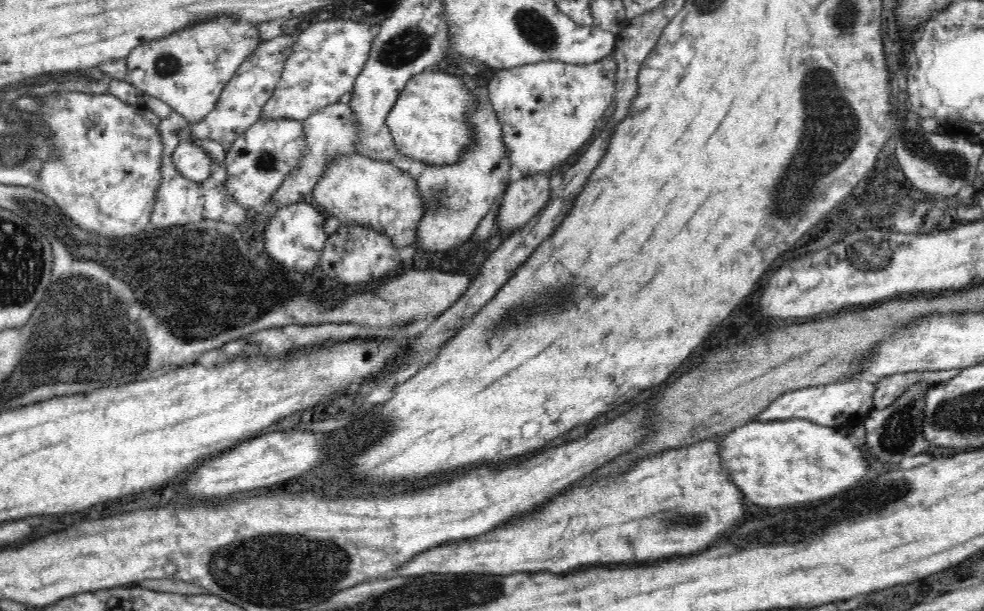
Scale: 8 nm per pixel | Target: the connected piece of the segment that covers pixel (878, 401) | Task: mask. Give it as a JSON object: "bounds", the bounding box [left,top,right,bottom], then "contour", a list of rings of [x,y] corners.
{"bounds":[873,372,952,410],"contour":[[[906,372],[892,374],[881,378],[875,386],[873,403],[874,409],[882,410],[887,406],[890,406],[896,398],[903,395],[907,391],[907,388],[915,385],[916,381],[922,380],[926,383],[933,385],[932,382],[944,382],[944,380],[950,380],[952,378],[952,372],[948,374],[942,374],[942,372]]]}

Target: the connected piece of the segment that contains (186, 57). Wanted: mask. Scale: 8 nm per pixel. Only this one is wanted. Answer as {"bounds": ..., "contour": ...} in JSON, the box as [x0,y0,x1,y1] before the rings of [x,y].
{"bounds":[126,15,262,123],"contour":[[[218,15],[208,24],[192,24],[168,38],[140,44],[126,59],[127,74],[138,91],[162,100],[189,123],[197,123],[216,108],[228,81],[262,44],[256,23]]]}

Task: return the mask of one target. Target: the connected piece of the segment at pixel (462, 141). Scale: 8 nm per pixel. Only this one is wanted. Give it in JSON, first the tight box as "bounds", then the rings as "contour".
{"bounds":[387,71,476,165],"contour":[[[424,71],[413,76],[402,89],[395,106],[388,115],[387,125],[396,148],[404,156],[436,165],[454,164],[473,141],[471,140],[473,128],[467,121],[467,115],[474,108],[476,108],[475,96],[464,87],[464,83],[457,73],[451,75],[448,72],[440,74],[440,72]]]}

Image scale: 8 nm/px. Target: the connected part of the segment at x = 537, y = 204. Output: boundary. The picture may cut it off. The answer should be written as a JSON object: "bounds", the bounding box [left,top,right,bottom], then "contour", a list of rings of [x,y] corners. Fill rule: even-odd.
{"bounds":[497,172,552,235],"contour":[[[540,172],[508,185],[497,212],[498,226],[502,232],[512,235],[528,224],[533,216],[538,216],[549,201],[552,190],[550,180],[546,173]]]}

